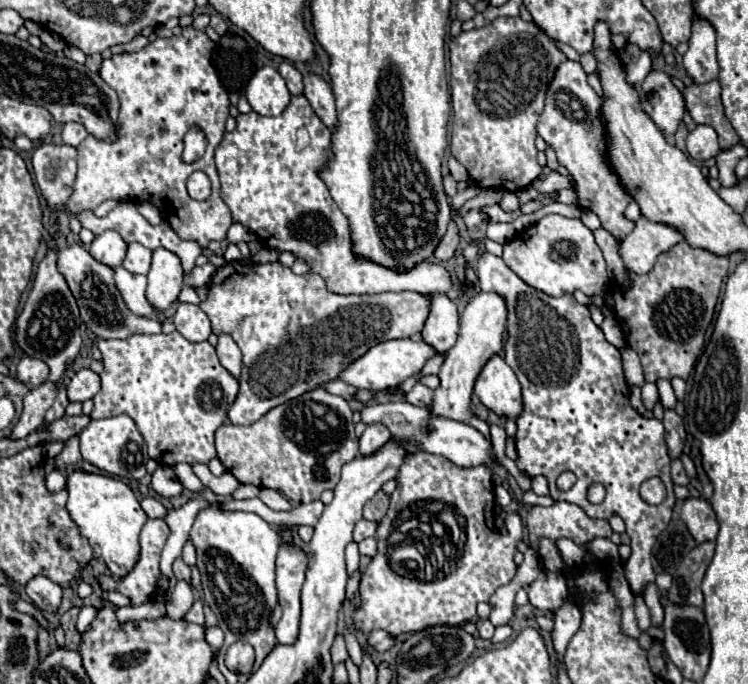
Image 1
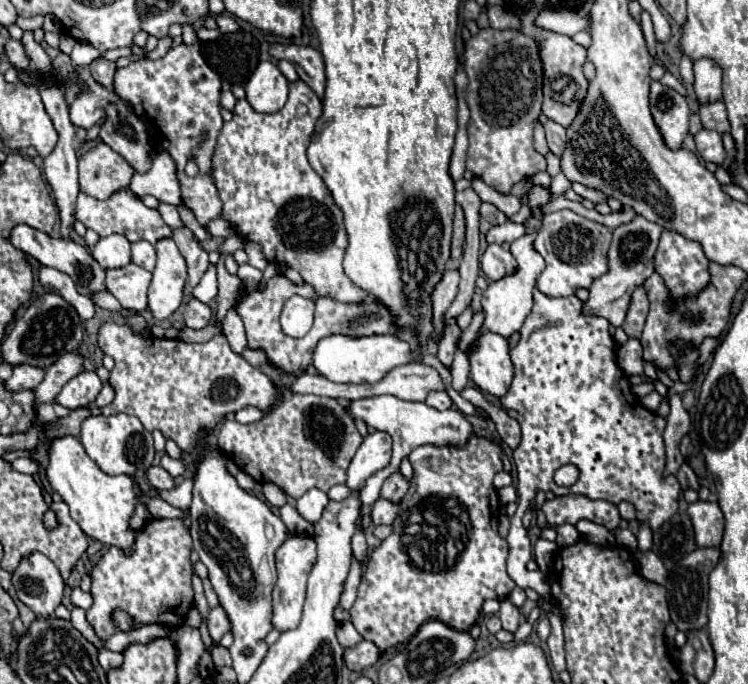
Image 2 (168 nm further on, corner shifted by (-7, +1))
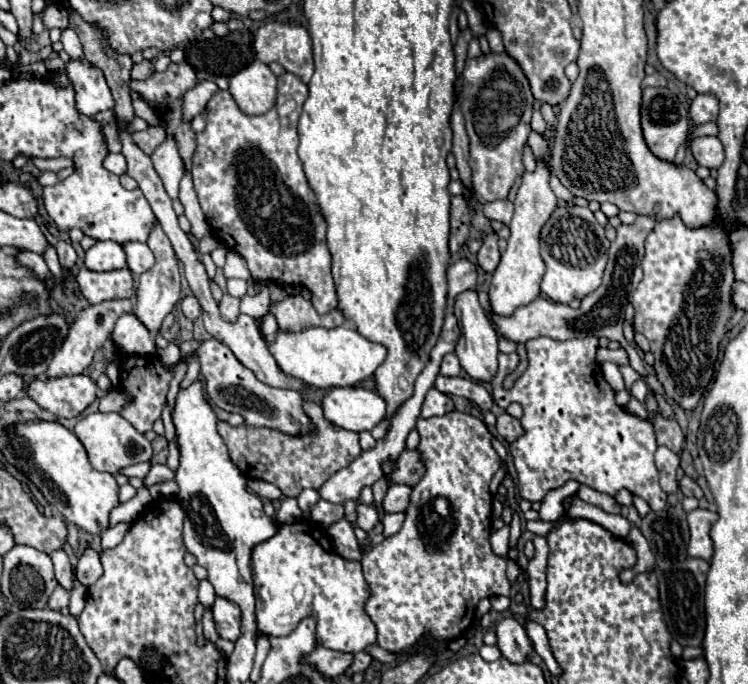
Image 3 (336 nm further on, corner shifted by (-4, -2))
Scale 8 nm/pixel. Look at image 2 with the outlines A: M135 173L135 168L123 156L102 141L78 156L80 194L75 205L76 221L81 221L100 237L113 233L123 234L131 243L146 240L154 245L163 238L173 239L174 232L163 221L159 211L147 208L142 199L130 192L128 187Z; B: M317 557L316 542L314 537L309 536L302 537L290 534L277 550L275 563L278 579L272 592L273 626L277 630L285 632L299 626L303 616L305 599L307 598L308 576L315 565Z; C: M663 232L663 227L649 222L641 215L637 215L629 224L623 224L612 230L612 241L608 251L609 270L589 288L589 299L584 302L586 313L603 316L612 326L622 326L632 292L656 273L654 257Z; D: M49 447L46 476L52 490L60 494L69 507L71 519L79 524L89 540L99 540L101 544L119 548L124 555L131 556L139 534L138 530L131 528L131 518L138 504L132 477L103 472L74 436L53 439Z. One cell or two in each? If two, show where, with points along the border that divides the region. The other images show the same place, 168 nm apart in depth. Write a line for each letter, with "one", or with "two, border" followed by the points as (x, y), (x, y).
A: two, border (127, 187), (117, 191), (107, 199), (97, 199), (87, 193), (80, 192)
B: one
C: one
D: one

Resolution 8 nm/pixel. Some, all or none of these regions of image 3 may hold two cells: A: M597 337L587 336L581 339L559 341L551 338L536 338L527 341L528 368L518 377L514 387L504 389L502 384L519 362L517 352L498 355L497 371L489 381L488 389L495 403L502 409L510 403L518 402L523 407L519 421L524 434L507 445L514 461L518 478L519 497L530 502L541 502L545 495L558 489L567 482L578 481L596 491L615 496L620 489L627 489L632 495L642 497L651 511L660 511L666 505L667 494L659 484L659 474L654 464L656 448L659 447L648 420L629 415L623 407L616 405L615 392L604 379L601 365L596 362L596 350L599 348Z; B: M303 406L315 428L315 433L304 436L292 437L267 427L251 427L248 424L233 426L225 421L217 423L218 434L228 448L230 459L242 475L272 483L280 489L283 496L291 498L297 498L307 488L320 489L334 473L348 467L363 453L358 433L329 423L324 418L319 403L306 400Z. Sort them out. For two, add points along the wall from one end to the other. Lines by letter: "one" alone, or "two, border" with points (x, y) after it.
A: one
B: one

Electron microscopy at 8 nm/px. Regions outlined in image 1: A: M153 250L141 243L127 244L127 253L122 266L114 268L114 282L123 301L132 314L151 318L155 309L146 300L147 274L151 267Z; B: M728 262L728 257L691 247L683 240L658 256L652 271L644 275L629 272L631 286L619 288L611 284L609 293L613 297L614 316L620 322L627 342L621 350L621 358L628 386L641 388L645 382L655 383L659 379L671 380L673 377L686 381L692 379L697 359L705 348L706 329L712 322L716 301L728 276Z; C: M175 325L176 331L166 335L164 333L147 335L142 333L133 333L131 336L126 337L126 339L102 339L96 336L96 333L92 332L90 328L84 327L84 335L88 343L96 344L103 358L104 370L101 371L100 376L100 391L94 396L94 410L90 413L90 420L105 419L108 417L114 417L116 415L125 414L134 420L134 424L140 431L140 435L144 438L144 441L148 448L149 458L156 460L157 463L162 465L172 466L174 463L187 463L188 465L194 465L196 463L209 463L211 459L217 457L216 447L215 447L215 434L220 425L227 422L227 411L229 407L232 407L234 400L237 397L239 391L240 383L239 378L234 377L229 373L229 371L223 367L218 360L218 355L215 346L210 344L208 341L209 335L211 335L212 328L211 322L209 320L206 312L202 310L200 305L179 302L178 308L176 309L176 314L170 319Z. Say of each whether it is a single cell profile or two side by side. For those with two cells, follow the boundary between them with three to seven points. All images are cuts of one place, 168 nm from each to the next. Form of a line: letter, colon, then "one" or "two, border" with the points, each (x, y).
A: two, border (122, 266), (131, 272), (146, 275)
B: two, border (627, 346), (637, 355), (645, 381)
C: two, border (175, 331), (180, 332), (191, 342), (207, 340)

